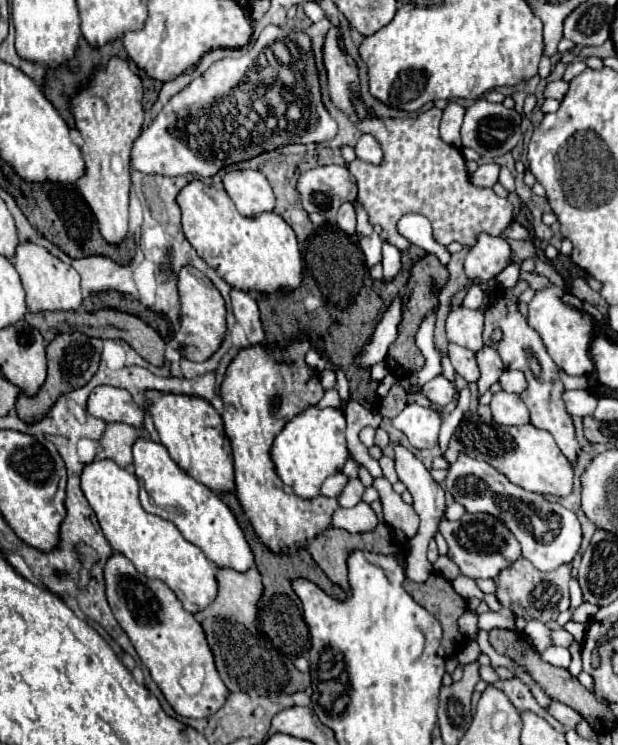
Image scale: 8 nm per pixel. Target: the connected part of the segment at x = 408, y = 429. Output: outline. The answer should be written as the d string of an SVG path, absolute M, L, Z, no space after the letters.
M408 404L392 424L402 430L410 444L418 450L438 446L438 432L440 432L440 416L438 412L424 408L420 404Z

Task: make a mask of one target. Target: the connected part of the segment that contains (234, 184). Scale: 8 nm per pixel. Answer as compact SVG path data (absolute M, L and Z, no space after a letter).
M230 170L224 176L224 190L244 216L256 216L274 210L274 192L268 178L260 170Z

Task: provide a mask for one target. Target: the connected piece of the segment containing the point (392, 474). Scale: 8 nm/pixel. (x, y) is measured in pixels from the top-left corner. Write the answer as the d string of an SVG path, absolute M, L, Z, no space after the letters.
M382 454L382 458L378 460L380 462L380 468L382 468L382 472L384 472L384 476L394 484L396 480L398 480L398 476L396 476L396 470L394 470L394 460L390 458L390 456L386 456L386 454Z

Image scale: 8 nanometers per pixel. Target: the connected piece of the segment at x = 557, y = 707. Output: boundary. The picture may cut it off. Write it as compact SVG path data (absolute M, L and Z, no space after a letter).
M554 702L554 704L548 708L548 712L550 712L558 722L562 722L566 728L576 728L576 726L582 722L582 716L580 716L574 708L570 708L570 706L562 704L562 702Z

